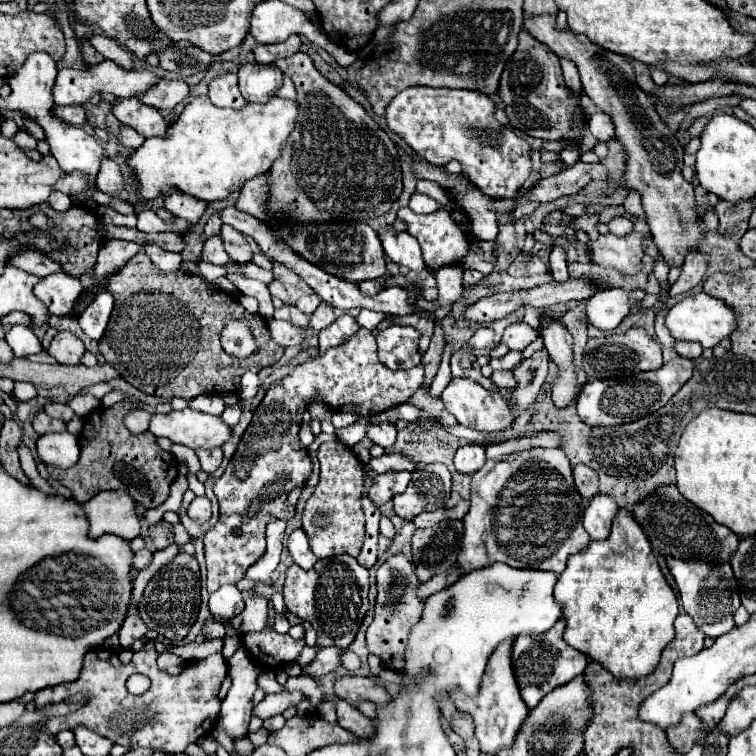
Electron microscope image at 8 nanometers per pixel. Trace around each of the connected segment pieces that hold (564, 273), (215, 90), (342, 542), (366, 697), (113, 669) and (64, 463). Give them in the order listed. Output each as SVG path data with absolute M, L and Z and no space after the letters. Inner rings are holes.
M554 247L550 253L550 271L556 281L566 281L568 279L568 269L566 269L566 257L560 247Z
M222 73L222 77L216 77L212 81L212 103L216 107L230 109L242 109L246 105L246 99L240 95L234 73Z
M342 441L322 443L318 449L320 459L320 481L316 491L306 501L302 513L302 529L310 537L312 551L318 559L334 555L352 555L358 557L364 545L364 513L362 513L362 491L364 491L364 463L356 457L352 447Z
M348 675L336 681L336 695L350 705L358 707L360 701L372 701L372 703L388 703L390 695L388 691L384 693L384 687L378 685L370 677L360 677L360 675Z
M144 647L134 653L130 665L120 665L118 655L106 649L94 649L84 657L84 667L80 679L74 683L64 683L58 687L42 689L36 693L34 701L38 709L44 709L48 703L64 701L76 693L88 693L92 699L82 709L66 715L66 717L52 717L46 721L46 729L50 733L60 733L64 729L86 727L106 739L112 739L118 745L136 749L136 747L150 747L150 749L166 749L168 753L182 753L190 743L196 743L200 737L208 735L220 715L220 699L214 695L220 689L226 677L226 661L222 653L210 655L202 661L192 661L182 675L172 677L156 667L156 651L152 647ZM138 673L150 677L152 685L144 695L130 695L126 689L126 679Z
M68 431L40 435L36 441L36 447L38 447L38 457L46 465L56 465L62 469L72 467L80 455L78 437Z

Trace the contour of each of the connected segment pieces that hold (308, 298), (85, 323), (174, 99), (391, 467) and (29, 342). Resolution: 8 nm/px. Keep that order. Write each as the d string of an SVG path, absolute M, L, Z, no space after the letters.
M310 293L310 295L304 295L304 297L300 297L298 301L296 301L296 307L302 311L302 313L314 313L316 311L316 307L320 305L320 301L322 299L318 299L318 295L314 295L314 293Z
M102 291L102 293L98 293L96 299L82 311L82 315L80 315L78 321L80 321L82 331L84 331L90 339L98 341L98 339L102 337L102 333L104 333L104 329L106 329L106 325L108 325L112 307L114 307L114 297L112 297L112 293Z
M160 79L154 87L150 87L140 97L140 101L150 107L156 107L156 109L174 109L186 97L188 97L188 85L184 81Z
M384 453L378 459L370 459L368 463L376 473L388 473L388 471L416 471L418 463L408 459L406 455L398 455L398 453Z
M12 325L12 329L6 333L6 343L14 349L16 357L28 357L42 351L40 339L26 325Z

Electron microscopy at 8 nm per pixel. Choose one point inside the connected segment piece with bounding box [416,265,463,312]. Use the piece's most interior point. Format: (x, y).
(449, 280)

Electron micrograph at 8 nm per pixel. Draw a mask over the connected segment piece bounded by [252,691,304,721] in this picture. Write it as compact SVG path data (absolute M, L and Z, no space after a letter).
M284 691L284 693L276 693L276 695L266 695L258 705L254 705L252 715L254 717L260 717L264 721L268 717L274 717L278 713L284 713L286 707L298 705L300 701L304 701L304 695L300 691L294 691L294 693Z

